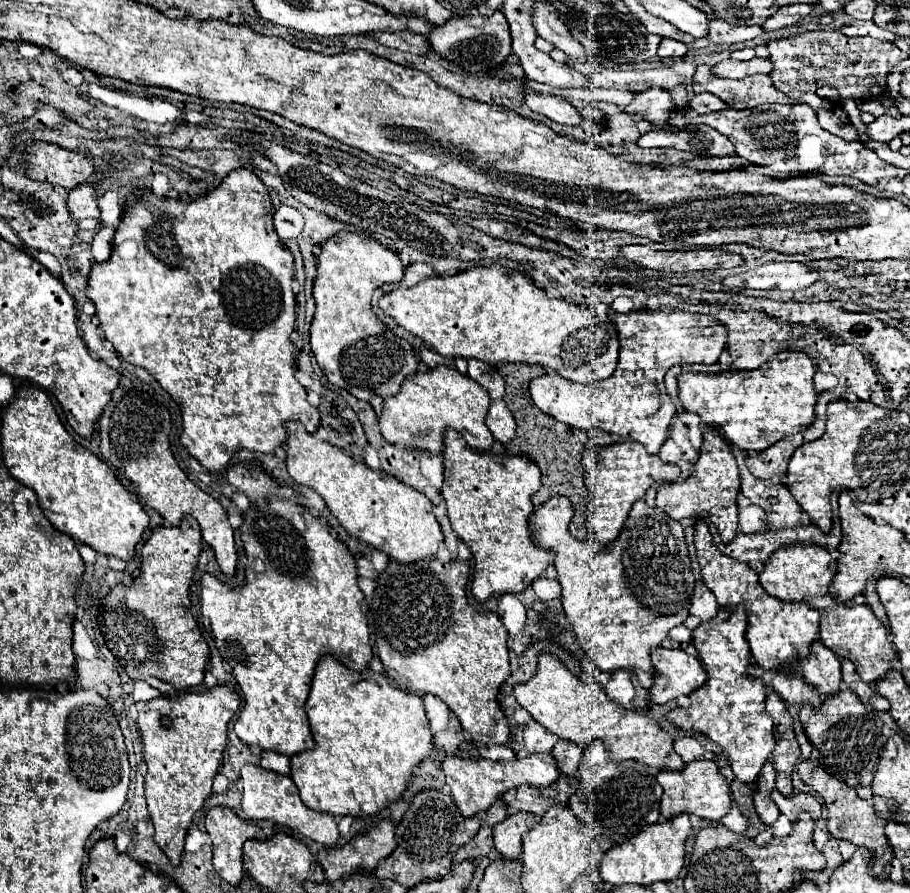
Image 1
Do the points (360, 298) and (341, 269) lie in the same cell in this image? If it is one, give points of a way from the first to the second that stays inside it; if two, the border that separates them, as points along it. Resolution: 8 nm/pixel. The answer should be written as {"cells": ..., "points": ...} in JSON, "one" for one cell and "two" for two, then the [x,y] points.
{"cells":"one","points":[[362,296]]}

